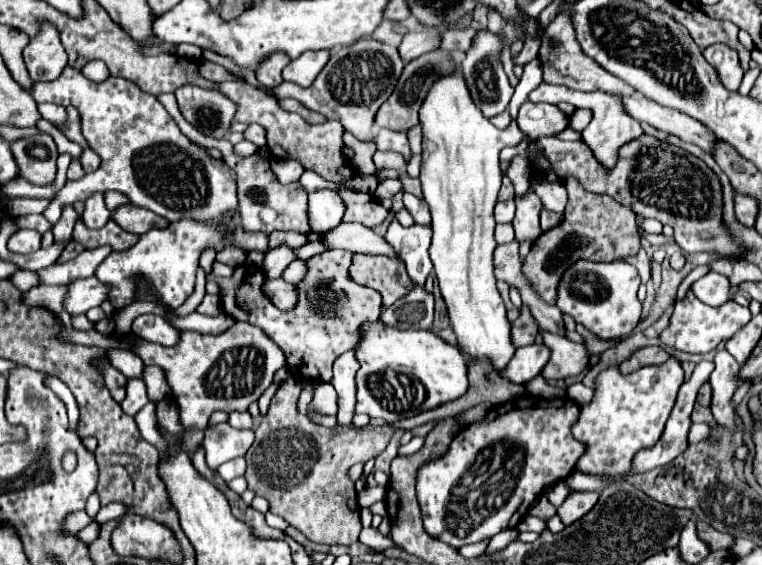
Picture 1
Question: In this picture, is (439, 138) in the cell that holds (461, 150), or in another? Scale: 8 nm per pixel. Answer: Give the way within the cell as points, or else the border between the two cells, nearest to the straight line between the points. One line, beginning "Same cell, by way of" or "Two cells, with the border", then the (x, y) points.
Same cell, by way of (462, 147), (444, 129)

